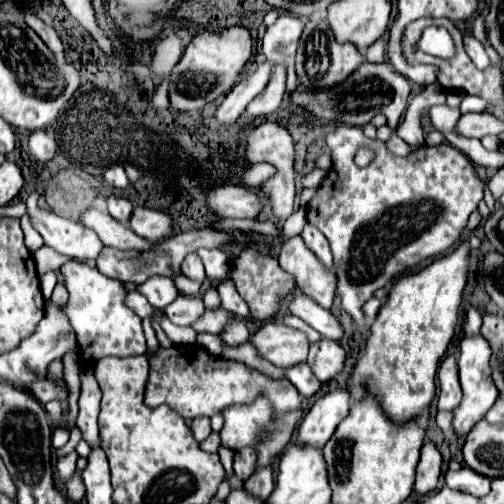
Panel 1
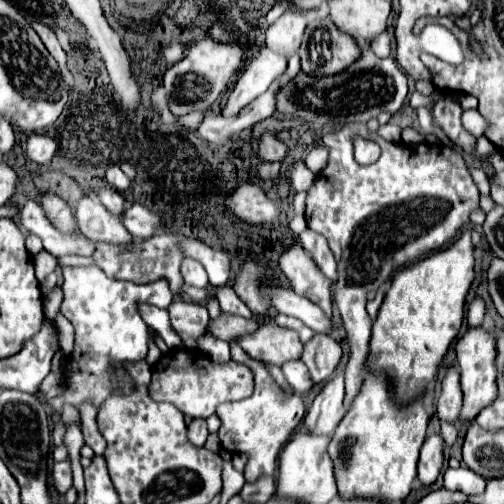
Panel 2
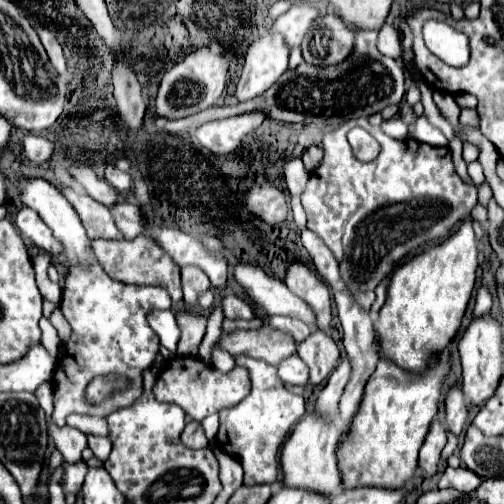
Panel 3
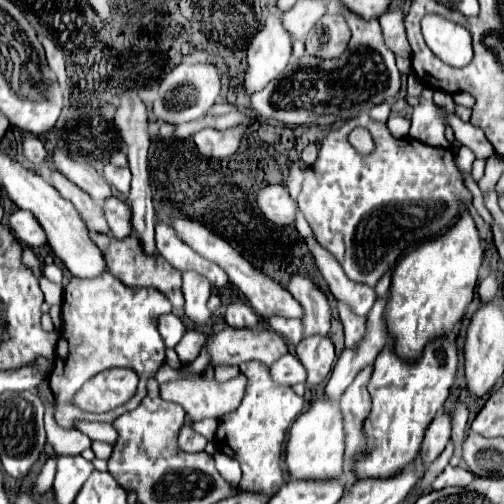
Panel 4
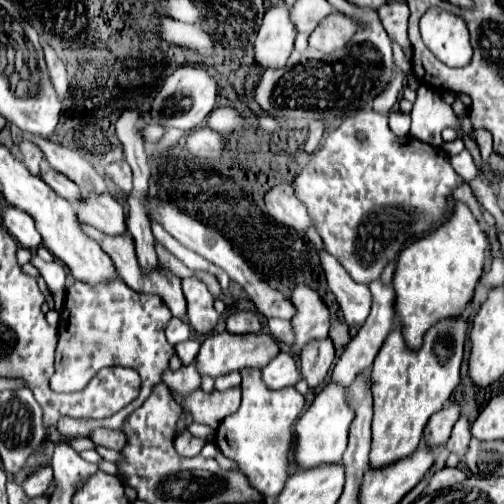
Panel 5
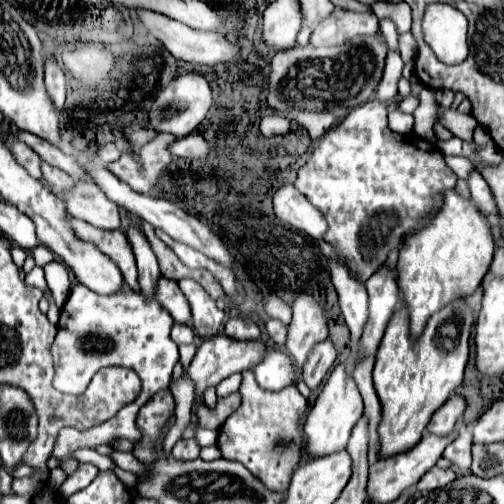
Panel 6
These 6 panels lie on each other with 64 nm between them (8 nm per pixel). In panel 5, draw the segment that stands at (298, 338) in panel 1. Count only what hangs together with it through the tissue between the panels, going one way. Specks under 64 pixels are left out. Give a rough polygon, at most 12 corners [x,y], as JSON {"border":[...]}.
{"border":[[218,332],[196,356],[200,376],[262,368],[280,346],[268,334]]}

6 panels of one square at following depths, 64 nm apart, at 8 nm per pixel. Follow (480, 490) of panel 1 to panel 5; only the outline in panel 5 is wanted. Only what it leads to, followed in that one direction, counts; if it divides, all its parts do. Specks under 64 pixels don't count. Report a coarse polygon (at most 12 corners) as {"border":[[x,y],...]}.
{"border":[[442,468],[428,476],[428,490],[450,488],[464,480],[460,468]]}

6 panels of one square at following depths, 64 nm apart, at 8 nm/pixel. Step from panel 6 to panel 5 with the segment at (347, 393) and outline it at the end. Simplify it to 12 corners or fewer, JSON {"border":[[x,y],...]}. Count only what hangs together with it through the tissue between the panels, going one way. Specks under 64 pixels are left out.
{"border":[[330,382],[296,424],[300,468],[342,460],[354,408]]}

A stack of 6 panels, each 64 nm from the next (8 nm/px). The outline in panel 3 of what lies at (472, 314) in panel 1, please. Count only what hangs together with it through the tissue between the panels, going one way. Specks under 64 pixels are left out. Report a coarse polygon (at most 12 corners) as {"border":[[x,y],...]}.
{"border":[[488,286],[476,294],[474,316],[484,316],[492,308]]}

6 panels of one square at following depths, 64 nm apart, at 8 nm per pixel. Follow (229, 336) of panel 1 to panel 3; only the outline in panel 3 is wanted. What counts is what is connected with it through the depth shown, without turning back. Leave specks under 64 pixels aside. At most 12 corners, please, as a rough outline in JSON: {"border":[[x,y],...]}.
{"border":[[244,356],[252,390],[220,412],[216,446],[244,486],[274,484],[304,414],[274,366]]}

